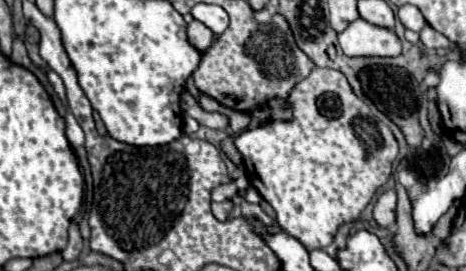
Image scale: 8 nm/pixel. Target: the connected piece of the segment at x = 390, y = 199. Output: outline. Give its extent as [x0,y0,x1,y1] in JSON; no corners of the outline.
[373,190,397,228]

